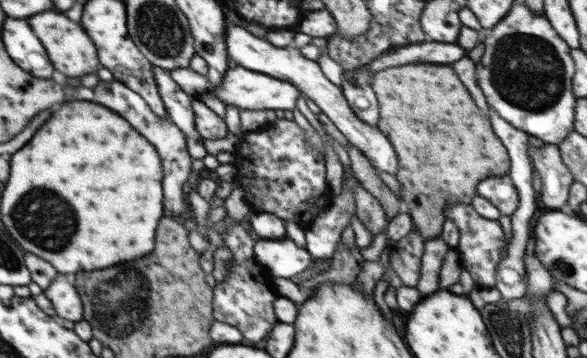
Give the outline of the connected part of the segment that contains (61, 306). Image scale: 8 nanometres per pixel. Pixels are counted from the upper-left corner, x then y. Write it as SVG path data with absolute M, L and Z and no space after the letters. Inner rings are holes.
M58 273L43 293L51 301L58 320L65 318L76 323L84 319L84 304L71 276Z

